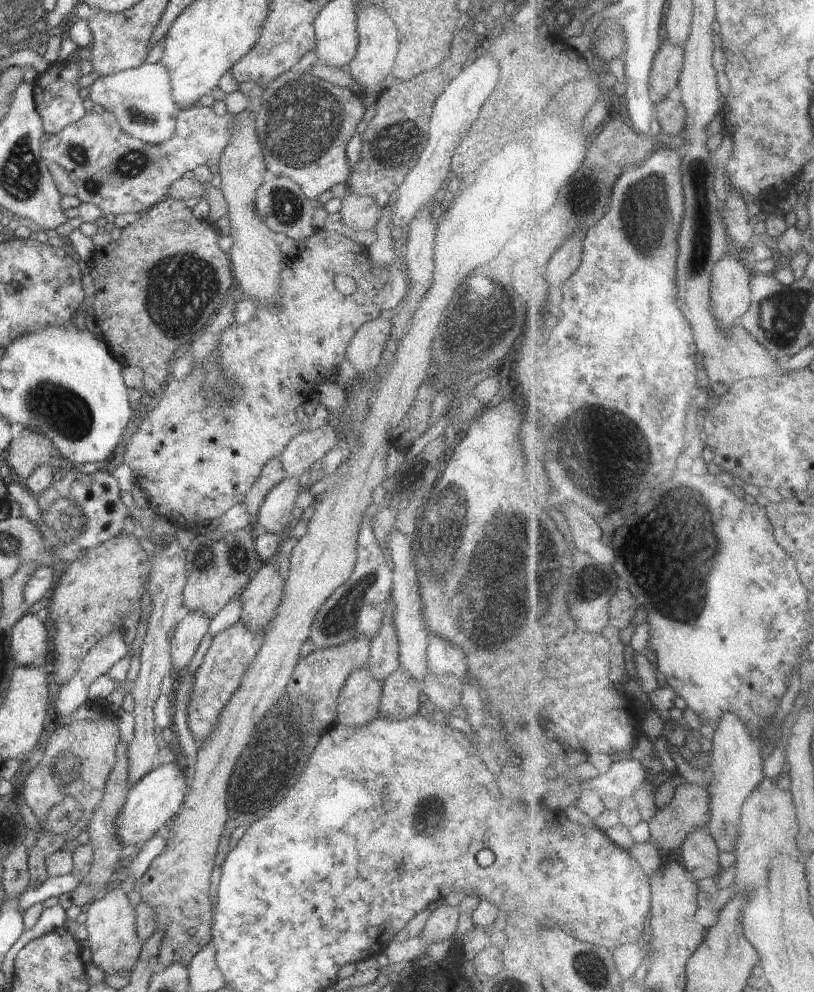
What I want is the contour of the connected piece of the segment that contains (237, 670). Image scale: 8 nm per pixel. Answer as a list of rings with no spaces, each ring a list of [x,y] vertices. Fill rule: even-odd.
[[[238,620],[213,636],[201,665],[196,672],[193,671],[195,683],[187,706],[188,726],[196,744],[202,746],[204,740],[214,732],[214,726],[218,724],[218,716],[222,716],[222,710],[226,708],[230,698],[238,692],[242,678],[246,676],[246,670],[258,656],[258,650],[264,644],[267,630],[268,628],[264,628],[262,632],[250,632],[250,628]]]

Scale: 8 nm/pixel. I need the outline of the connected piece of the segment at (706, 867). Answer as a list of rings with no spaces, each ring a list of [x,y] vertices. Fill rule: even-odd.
[[[708,829],[695,830],[683,844],[685,867],[697,880],[712,878],[722,872],[721,849]]]

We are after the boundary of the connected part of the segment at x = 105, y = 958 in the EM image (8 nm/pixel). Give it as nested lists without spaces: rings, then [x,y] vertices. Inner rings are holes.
[[[123,888],[105,890],[100,899],[94,899],[84,908],[87,916],[85,922],[88,931],[87,941],[92,951],[91,962],[96,964],[105,976],[132,970],[142,952],[143,943],[136,936],[136,912],[130,905],[128,893]]]

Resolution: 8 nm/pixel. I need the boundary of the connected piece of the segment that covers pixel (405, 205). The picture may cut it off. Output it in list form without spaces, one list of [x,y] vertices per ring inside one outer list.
[[[478,54],[472,56],[467,66],[462,68],[462,72],[458,73],[452,79],[452,82],[444,88],[444,92],[438,96],[432,116],[429,120],[428,140],[424,150],[420,153],[414,168],[406,175],[406,180],[402,182],[402,186],[398,188],[398,192],[393,197],[394,214],[392,214],[392,226],[397,237],[402,237],[406,232],[408,225],[412,219],[426,204],[431,205],[435,200],[436,192],[440,187],[446,185],[446,176],[450,170],[452,156],[458,148],[458,145],[466,135],[472,124],[478,118],[478,112],[482,108],[482,104],[486,102],[486,98],[490,96],[490,92],[496,86],[498,80],[498,64],[496,60],[490,56],[482,56],[474,62]]]

